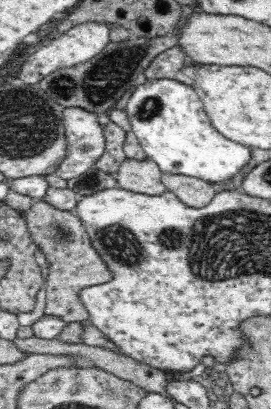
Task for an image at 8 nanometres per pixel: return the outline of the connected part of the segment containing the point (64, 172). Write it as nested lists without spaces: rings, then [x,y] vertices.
[[[66,107],[62,111],[65,138],[67,138],[67,153],[59,167],[54,171],[61,179],[73,179],[85,174],[95,165],[104,150],[104,135],[102,125],[99,124],[102,117],[83,109],[83,107]]]

